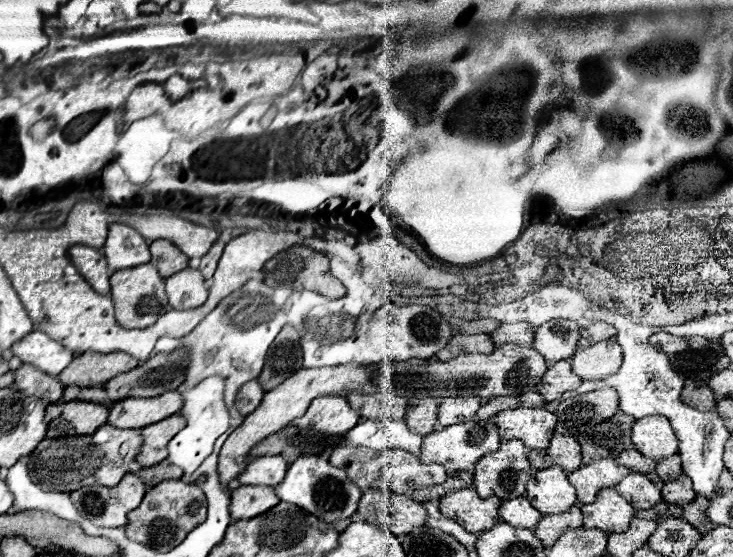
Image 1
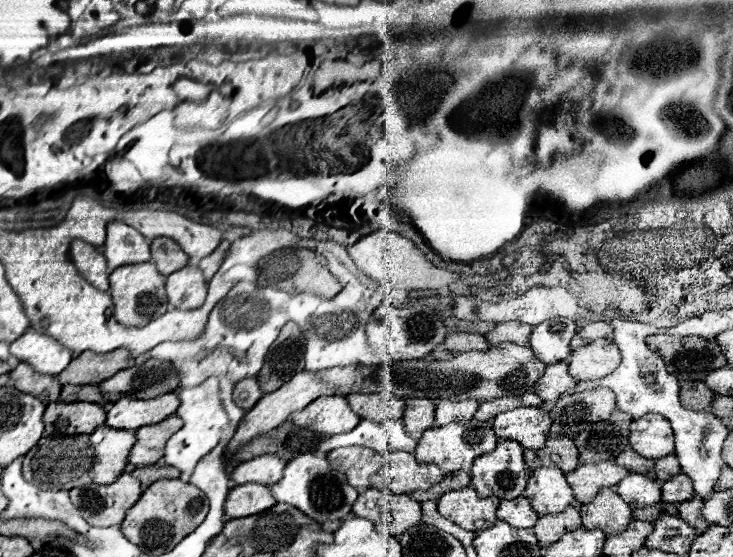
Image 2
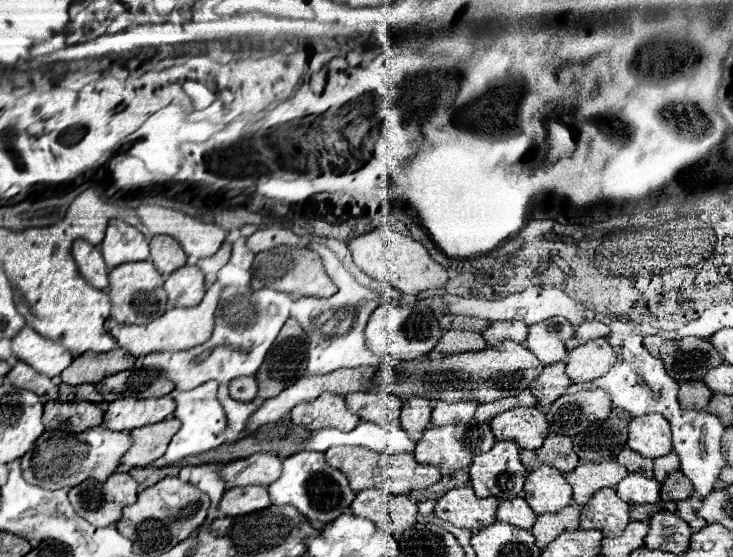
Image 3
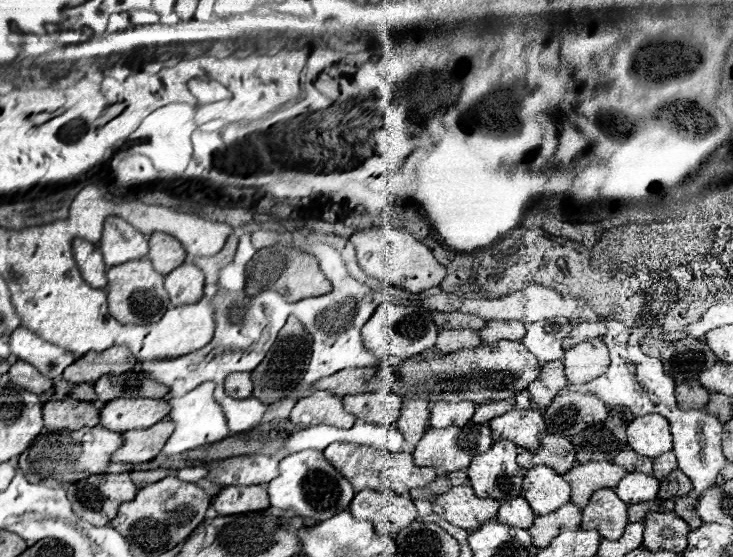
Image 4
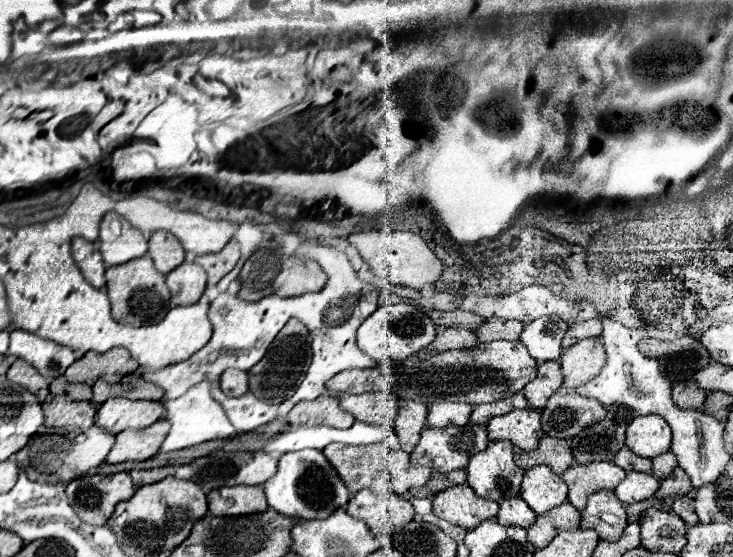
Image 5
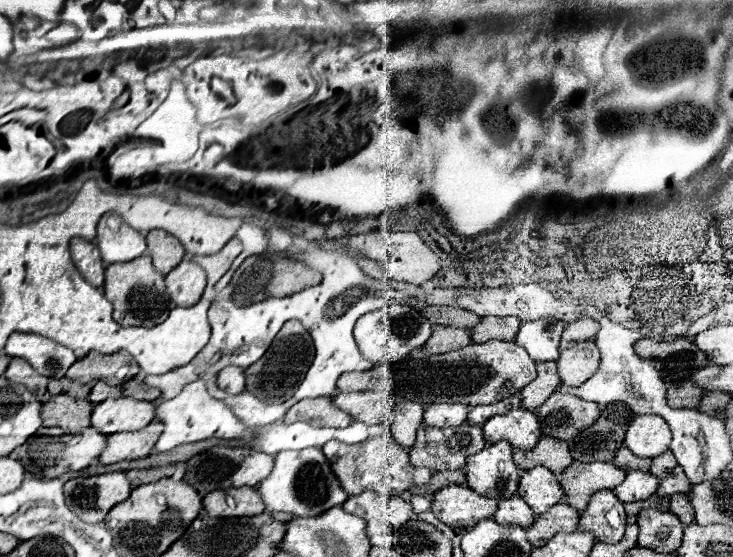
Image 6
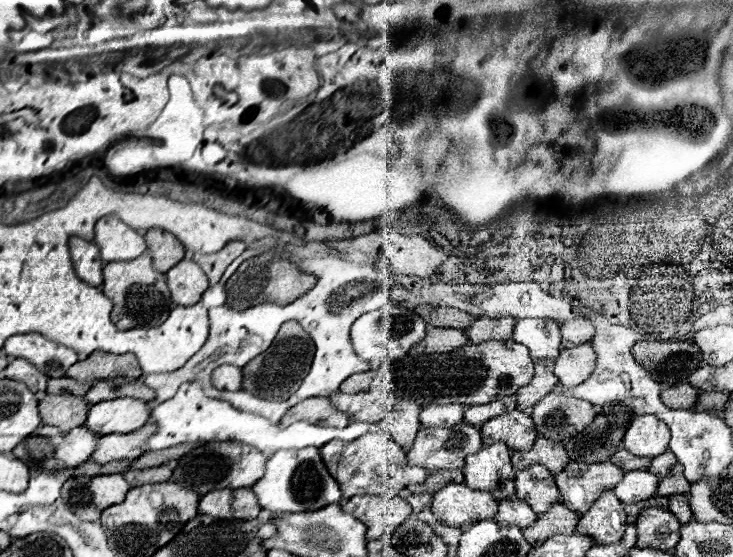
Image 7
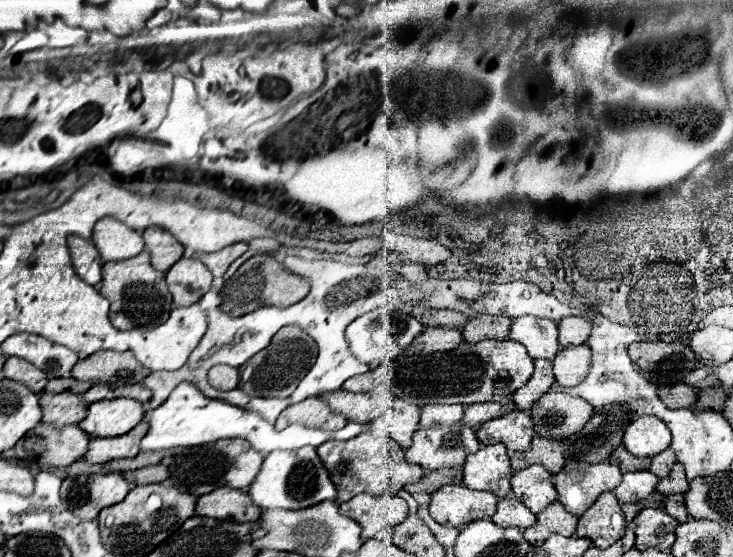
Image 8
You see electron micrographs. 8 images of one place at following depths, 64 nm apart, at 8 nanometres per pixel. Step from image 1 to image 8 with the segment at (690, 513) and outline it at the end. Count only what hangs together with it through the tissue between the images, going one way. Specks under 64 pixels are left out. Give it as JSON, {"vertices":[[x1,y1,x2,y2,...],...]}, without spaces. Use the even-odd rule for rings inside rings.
{"vertices":[[668,496,668,500,666,500,666,512,672,514,678,522,686,522,690,518,688,510,686,510,684,496]]}

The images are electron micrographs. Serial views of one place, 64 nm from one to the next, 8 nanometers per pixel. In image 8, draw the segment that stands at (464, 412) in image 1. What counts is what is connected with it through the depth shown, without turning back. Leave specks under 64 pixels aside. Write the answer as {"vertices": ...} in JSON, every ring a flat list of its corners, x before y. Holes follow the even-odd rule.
{"vertices":[[428,404,420,410,422,426,452,426,462,420,462,404]]}

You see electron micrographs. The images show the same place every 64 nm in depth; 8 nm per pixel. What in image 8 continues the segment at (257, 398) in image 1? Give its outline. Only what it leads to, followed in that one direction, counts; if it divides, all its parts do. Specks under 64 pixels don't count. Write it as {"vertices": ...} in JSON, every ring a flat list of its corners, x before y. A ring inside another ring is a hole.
{"vertices":[[218,364,218,366,210,368,208,380,218,390,234,390,240,384,240,372,238,372,238,368]]}

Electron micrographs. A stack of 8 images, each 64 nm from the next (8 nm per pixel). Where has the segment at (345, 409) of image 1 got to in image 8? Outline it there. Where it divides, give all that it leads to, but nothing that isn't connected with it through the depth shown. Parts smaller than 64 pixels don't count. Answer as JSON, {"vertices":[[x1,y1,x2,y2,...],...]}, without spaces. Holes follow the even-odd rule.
{"vertices":[[308,398,304,402,298,402,294,406,288,406,278,422,276,422,276,428,278,430,284,430,286,426,294,424,294,422,300,422,300,424,306,424,306,426,314,426,314,428,324,428,324,430,340,430,348,424,348,420,340,414,334,414,328,404,320,398]]}

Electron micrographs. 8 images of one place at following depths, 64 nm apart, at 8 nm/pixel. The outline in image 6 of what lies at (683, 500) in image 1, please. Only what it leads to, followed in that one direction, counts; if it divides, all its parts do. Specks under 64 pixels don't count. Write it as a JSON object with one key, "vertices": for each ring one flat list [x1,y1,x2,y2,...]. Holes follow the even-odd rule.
{"vertices":[[676,466,676,468,672,470,672,474,660,482,660,486,658,486,658,492,656,492,656,494,658,494,660,498,664,498,664,496,680,494,680,492,682,492,682,494,686,494,686,492,690,492,690,490,692,490,690,480,686,478,684,470,682,470,680,466]]}

